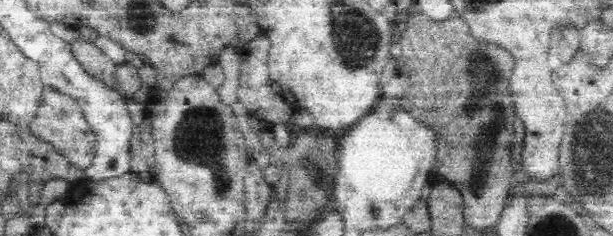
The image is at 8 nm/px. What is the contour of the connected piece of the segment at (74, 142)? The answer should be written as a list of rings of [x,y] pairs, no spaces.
[[[45,87],[40,108],[37,110],[37,116],[33,120],[30,130],[39,138],[52,143],[66,160],[69,160],[70,164],[78,168],[84,170],[93,161],[97,140],[93,128],[83,115],[83,108],[73,96]]]

